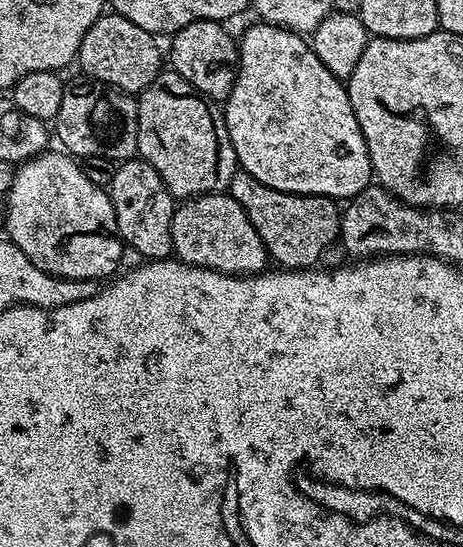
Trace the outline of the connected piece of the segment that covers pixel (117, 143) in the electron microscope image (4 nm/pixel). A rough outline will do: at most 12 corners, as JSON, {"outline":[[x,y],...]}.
{"outline":[[65,84],[55,139],[68,154],[137,155],[130,92]]}

